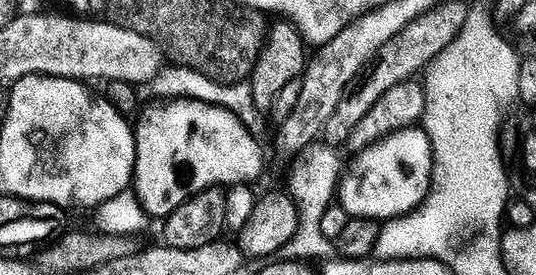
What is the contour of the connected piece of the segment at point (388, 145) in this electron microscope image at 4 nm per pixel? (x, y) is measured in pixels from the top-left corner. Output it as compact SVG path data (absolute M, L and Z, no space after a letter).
M424 129L401 130L364 151L358 158L361 158L357 162L361 183L357 190L353 186L347 187L343 199L345 209L353 218L403 218L429 197L433 185L433 141Z

